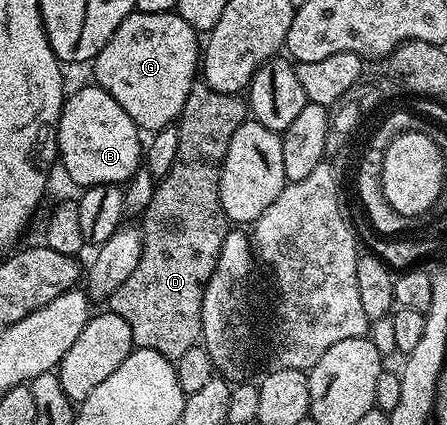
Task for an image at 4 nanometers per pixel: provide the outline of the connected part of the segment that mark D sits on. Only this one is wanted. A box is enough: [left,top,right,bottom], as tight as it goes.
[106,84,249,360]

